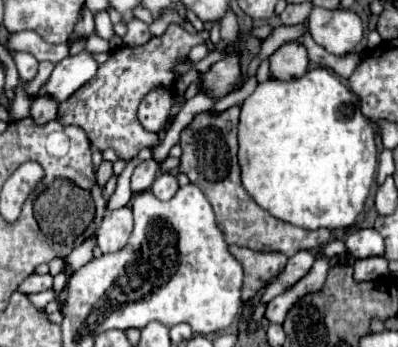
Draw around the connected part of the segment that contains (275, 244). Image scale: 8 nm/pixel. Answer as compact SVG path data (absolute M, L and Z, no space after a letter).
M231 107L219 117L213 117L209 113L197 115L189 127L181 133L181 173L189 177L193 185L197 185L209 203L213 205L213 211L217 215L219 227L225 231L225 241L229 245L241 245L249 247L253 251L279 251L287 257L291 257L299 249L317 251L317 247L323 247L331 239L329 229L301 229L291 223L285 223L273 215L269 215L265 209L261 209L251 195L241 185L241 169L237 163L237 125L239 125L239 107Z

